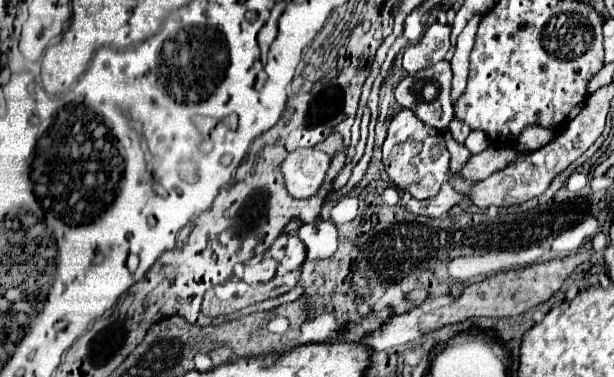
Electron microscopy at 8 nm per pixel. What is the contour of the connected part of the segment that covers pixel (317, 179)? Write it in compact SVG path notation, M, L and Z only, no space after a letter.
M295 149L281 165L285 189L295 199L305 199L317 193L327 173L331 157L317 149Z

